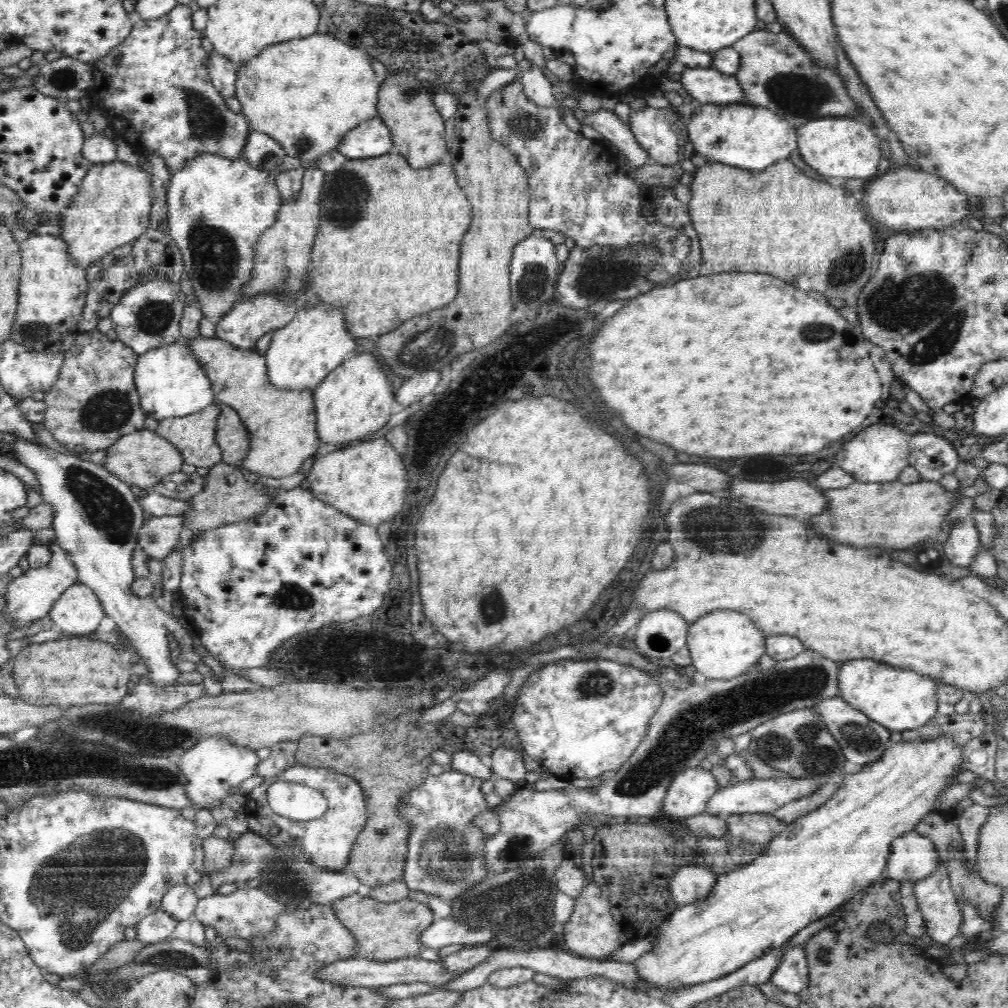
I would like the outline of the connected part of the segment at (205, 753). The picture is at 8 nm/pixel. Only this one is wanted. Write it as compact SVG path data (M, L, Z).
M208 736L200 742L196 742L192 747L175 761L180 768L180 773L184 773L186 776L184 789L186 789L188 797L196 805L202 805L202 808L209 810L221 806L221 800L234 794L234 788L254 775L258 764L262 762L256 756L256 751L232 744L223 736Z

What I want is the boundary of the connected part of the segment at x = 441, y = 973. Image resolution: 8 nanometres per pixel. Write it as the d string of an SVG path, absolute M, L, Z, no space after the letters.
M420 956L408 957L388 962L378 962L369 958L356 960L339 960L326 967L319 968L318 979L331 981L332 984L359 985L362 988L383 988L392 985L426 983L439 987L454 980L463 972L445 972L440 961L428 961Z

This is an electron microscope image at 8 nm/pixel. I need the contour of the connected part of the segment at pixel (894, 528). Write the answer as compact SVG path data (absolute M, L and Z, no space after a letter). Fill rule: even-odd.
M898 479L892 482L854 481L848 488L826 490L828 512L812 516L812 528L836 540L838 544L854 544L856 548L880 545L889 550L908 548L930 534L941 530L948 510L956 505L956 494L944 492L940 483L934 480L920 480L902 484Z

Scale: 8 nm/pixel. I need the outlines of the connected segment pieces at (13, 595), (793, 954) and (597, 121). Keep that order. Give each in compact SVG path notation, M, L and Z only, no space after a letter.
M52 543L49 547L52 556L48 564L40 568L29 568L27 571L23 571L20 576L13 578L7 586L8 613L12 613L12 621L16 621L16 625L20 625L20 629L29 628L33 622L42 620L46 614L49 614L60 595L67 588L76 584L77 570L66 549L60 548L56 543Z
M806 945L786 946L780 966L776 968L770 980L785 992L798 994L801 990L809 988Z
M579 107L572 111L581 126L590 126L602 134L602 138L609 140L612 146L617 147L632 167L642 168L650 164L650 156L646 149L638 145L634 133L613 111L599 109L596 112L585 112Z

